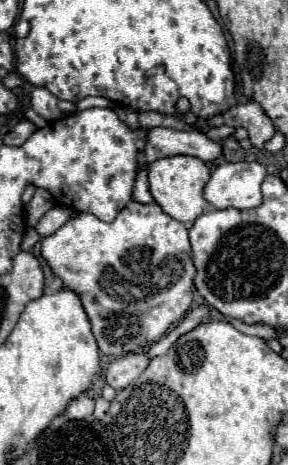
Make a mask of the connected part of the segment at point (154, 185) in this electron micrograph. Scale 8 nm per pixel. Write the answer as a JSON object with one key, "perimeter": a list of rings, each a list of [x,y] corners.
{"perimeter":[[[173,155],[173,157],[163,157],[153,163],[147,163],[147,167],[149,167],[147,169],[149,191],[153,199],[157,201],[157,205],[161,205],[161,209],[169,217],[181,223],[193,223],[205,211],[207,203],[201,195],[201,187],[205,187],[211,175],[211,169],[205,161],[191,157],[191,155]]]}

